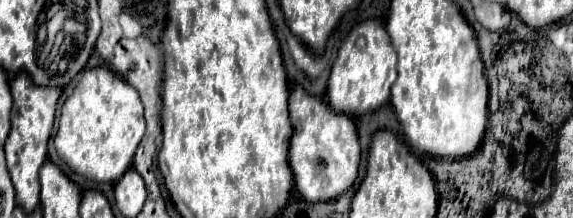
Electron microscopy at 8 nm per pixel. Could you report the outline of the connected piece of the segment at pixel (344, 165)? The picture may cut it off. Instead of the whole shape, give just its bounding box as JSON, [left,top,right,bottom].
[288,85,360,201]

